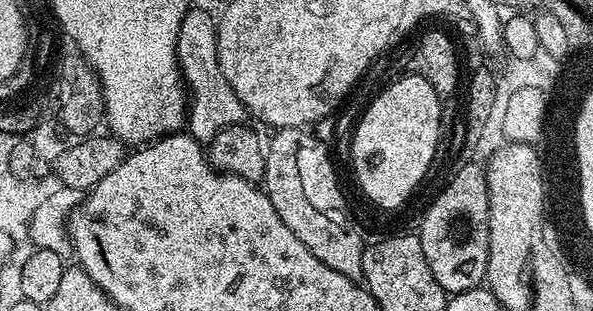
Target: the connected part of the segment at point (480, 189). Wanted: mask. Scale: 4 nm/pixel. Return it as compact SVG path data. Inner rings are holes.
M465 163L454 173L453 180L426 209L419 238L423 257L427 257L435 281L439 281L445 292L458 295L485 283L489 256L489 194L482 164Z

